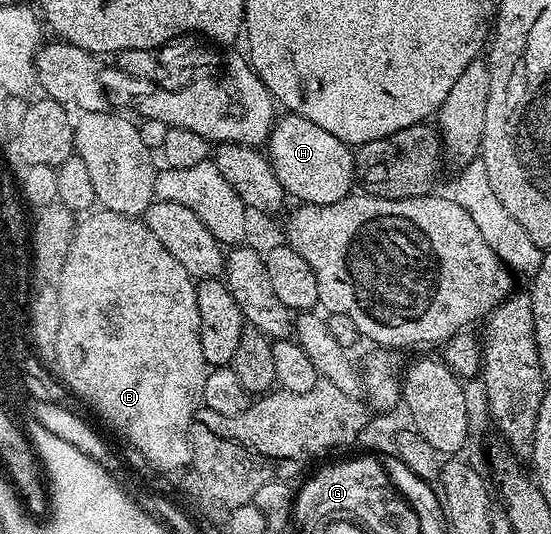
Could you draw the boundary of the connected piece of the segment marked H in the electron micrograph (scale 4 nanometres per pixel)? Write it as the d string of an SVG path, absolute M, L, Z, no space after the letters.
M288 112L282 115L274 121L269 134L267 157L286 195L290 199L298 198L298 203L311 206L335 204L346 198L355 186L354 151L349 143L339 140L339 136L331 136L331 132L319 128L319 124L311 124L311 120L303 116Z

